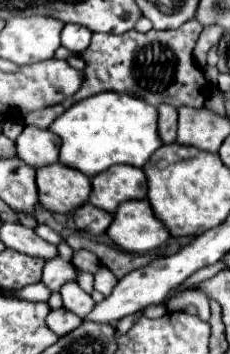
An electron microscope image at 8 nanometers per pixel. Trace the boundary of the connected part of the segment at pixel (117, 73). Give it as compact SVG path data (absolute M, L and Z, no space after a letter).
M195 19L171 31L151 29L147 33L139 33L131 29L123 35L95 33L91 45L79 53L79 57L85 59L85 69L83 69L85 81L81 89L75 95L71 95L71 99L65 99L57 105L49 105L41 111L27 113L25 123L37 127L49 127L71 105L75 105L85 97L97 95L101 91L133 93L135 97L145 99L153 107L159 107L161 103L171 103L175 107L183 107L183 105L203 107L209 95L209 81L193 61L193 47L199 39L199 33L201 27Z

